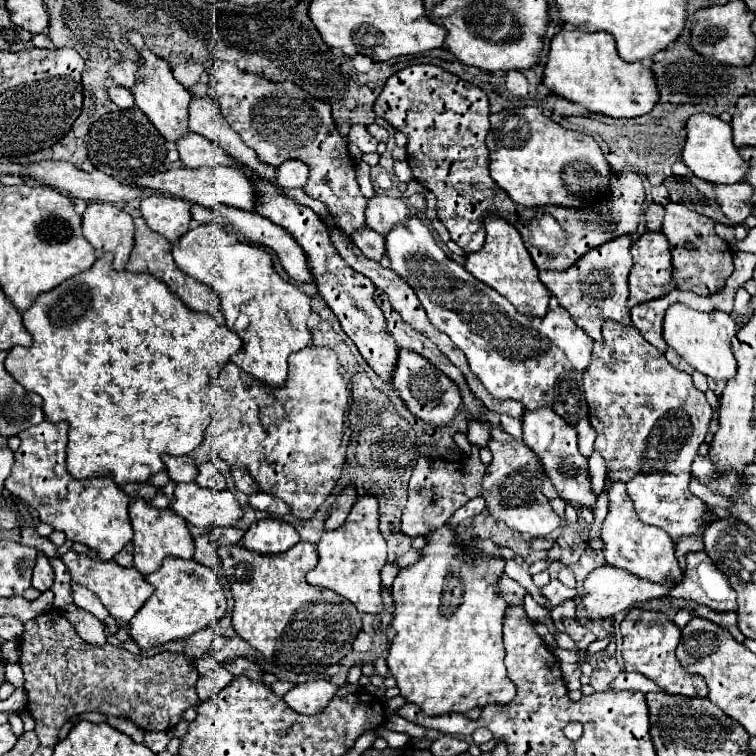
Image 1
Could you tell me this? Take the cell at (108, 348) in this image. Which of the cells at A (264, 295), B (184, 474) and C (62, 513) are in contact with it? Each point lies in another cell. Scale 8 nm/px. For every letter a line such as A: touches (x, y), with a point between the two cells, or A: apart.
A: touches (238, 336)
B: touches (171, 455)
C: touches (66, 456)

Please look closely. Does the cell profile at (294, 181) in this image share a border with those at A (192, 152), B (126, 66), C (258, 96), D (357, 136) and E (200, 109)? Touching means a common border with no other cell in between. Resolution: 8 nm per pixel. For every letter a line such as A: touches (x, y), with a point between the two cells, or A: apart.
A: apart
B: apart
C: touches (299, 161)
D: apart
E: touches (274, 174)

